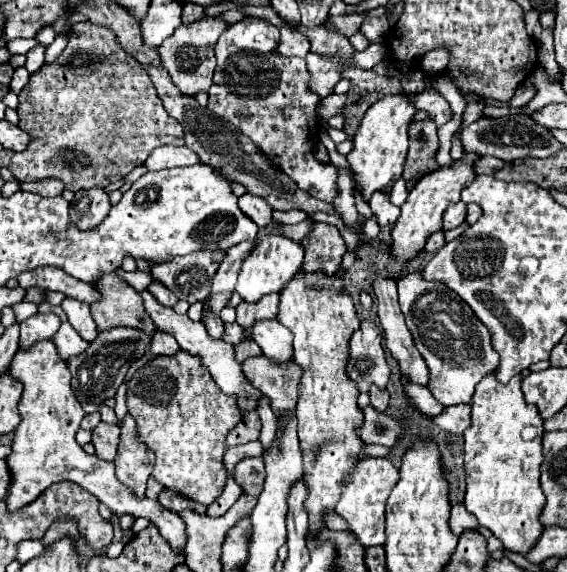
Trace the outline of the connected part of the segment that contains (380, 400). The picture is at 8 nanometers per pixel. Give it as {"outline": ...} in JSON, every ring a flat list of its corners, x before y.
{"outline":[[371,386,371,388,369,388,369,398,371,398,371,406,373,406,377,412,385,412,387,402,389,402,387,390,381,390,381,388,377,388,377,386]]}

